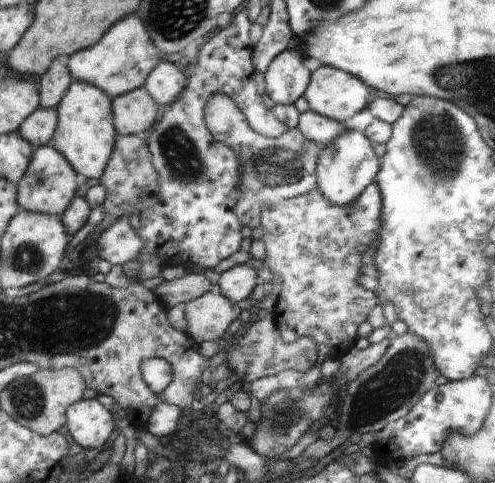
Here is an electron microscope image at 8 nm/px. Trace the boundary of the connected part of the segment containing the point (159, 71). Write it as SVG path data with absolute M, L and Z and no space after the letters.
M159 62L150 72L144 87L157 104L171 104L187 86L188 73L178 68L176 63Z

